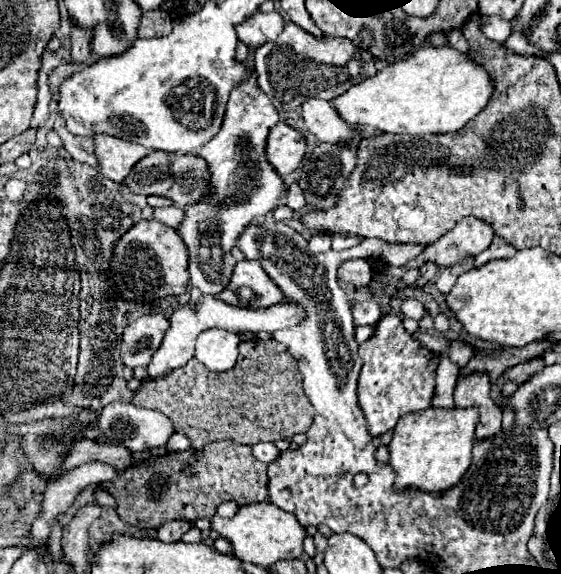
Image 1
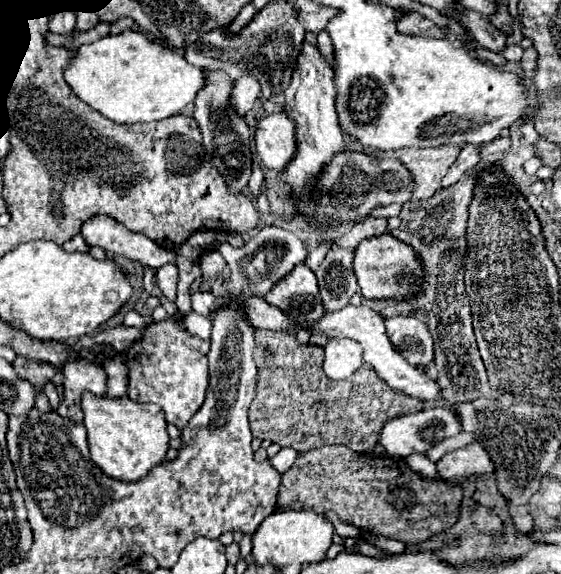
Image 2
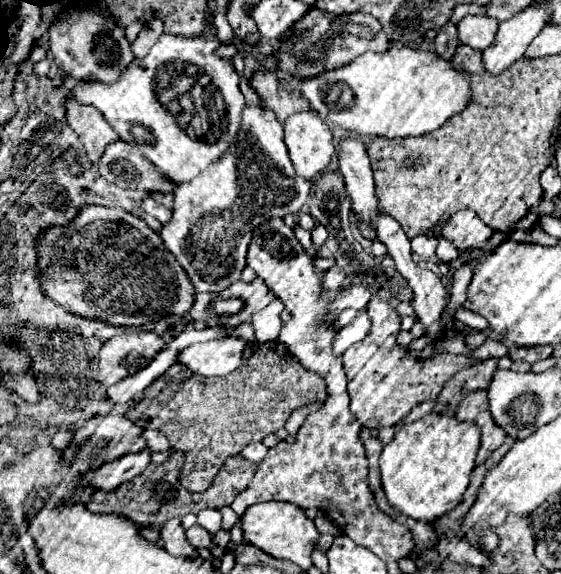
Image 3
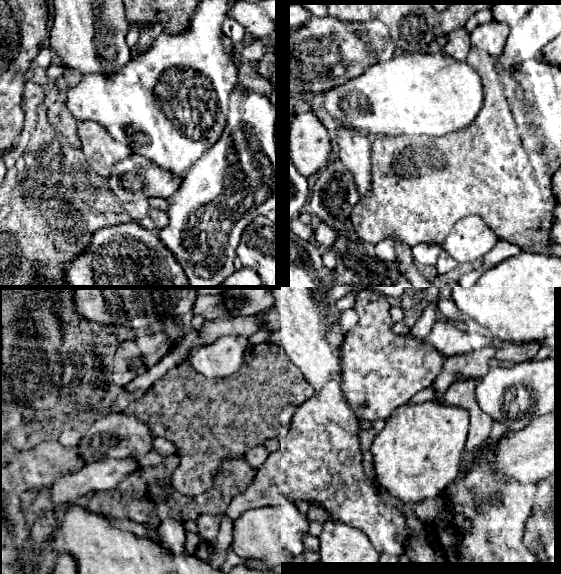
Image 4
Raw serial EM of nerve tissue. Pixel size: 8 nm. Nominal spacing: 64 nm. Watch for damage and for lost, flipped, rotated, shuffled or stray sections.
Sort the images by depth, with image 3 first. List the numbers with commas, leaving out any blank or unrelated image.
3, 4, 1, 2

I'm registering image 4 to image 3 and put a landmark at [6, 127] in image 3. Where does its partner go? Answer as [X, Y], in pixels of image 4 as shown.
[11, 141]

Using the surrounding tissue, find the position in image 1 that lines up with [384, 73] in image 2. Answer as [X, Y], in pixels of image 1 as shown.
[179, 77]

